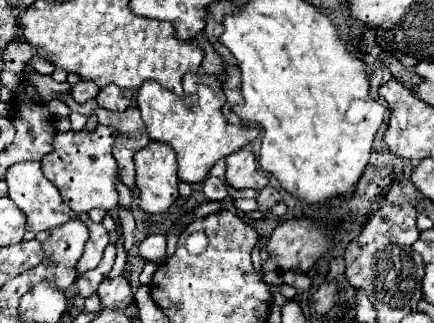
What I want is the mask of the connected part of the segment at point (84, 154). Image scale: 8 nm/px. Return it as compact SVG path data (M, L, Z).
M97 126L95 132L65 132L57 134L53 142L53 152L47 154L41 160L41 170L47 180L51 180L63 200L75 210L75 212L89 212L93 208L101 210L113 210L117 208L117 162L111 154L111 146L117 132L111 126Z

